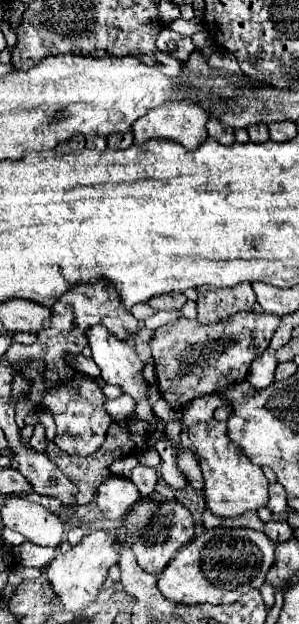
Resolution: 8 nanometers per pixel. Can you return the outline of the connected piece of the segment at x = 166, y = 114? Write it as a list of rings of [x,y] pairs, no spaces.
[[[166,101],[156,109],[150,109],[132,125],[134,143],[140,145],[146,139],[162,137],[182,143],[188,151],[194,151],[206,135],[208,111],[196,103],[186,101]]]

